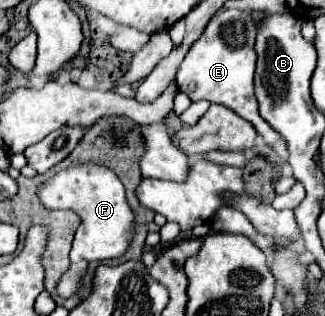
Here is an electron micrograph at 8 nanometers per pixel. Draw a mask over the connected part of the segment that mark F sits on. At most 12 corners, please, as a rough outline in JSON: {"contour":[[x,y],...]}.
{"contour":[[70,165],[42,183],[46,209],[80,217],[62,299],[82,289],[92,261],[118,259],[136,213],[118,175]]}

